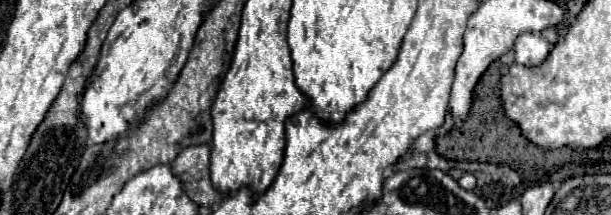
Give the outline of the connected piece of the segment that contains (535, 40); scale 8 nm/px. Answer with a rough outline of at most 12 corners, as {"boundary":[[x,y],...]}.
{"boundary":[[540,33],[516,39],[516,63],[542,65],[550,43]]}

